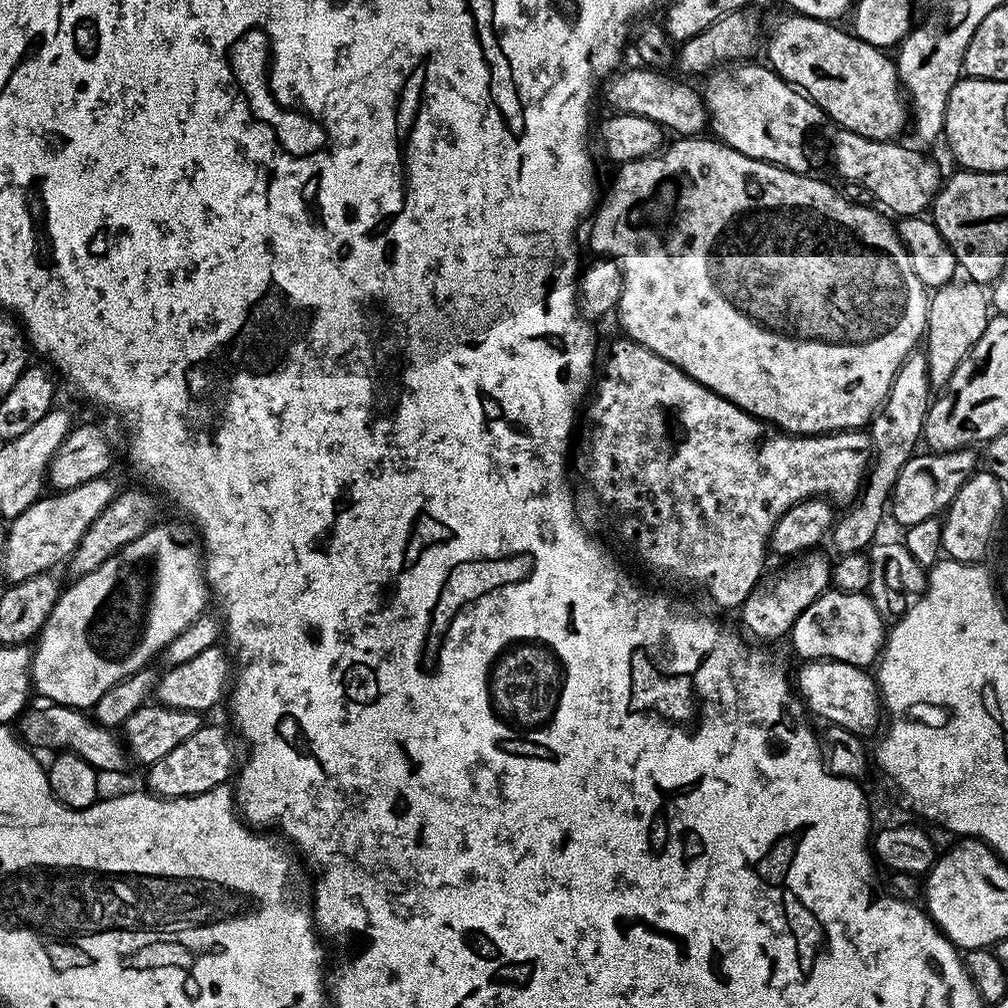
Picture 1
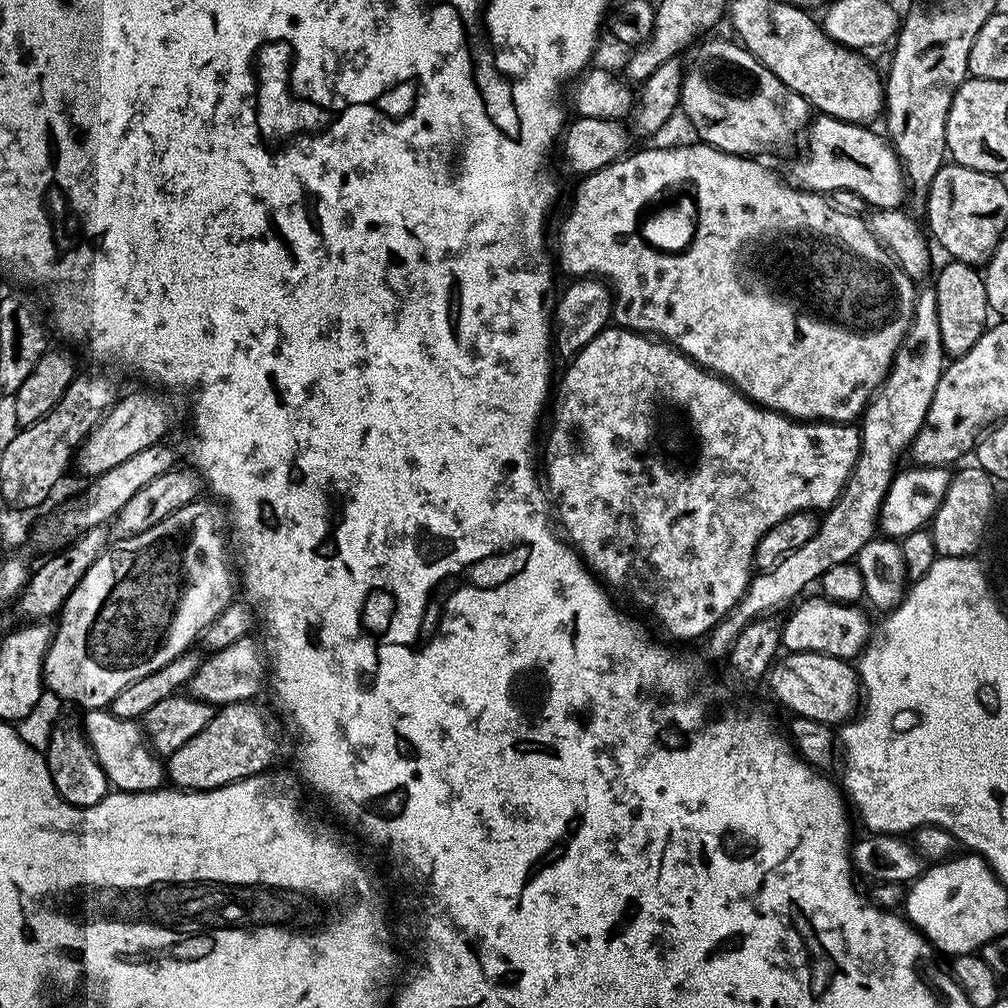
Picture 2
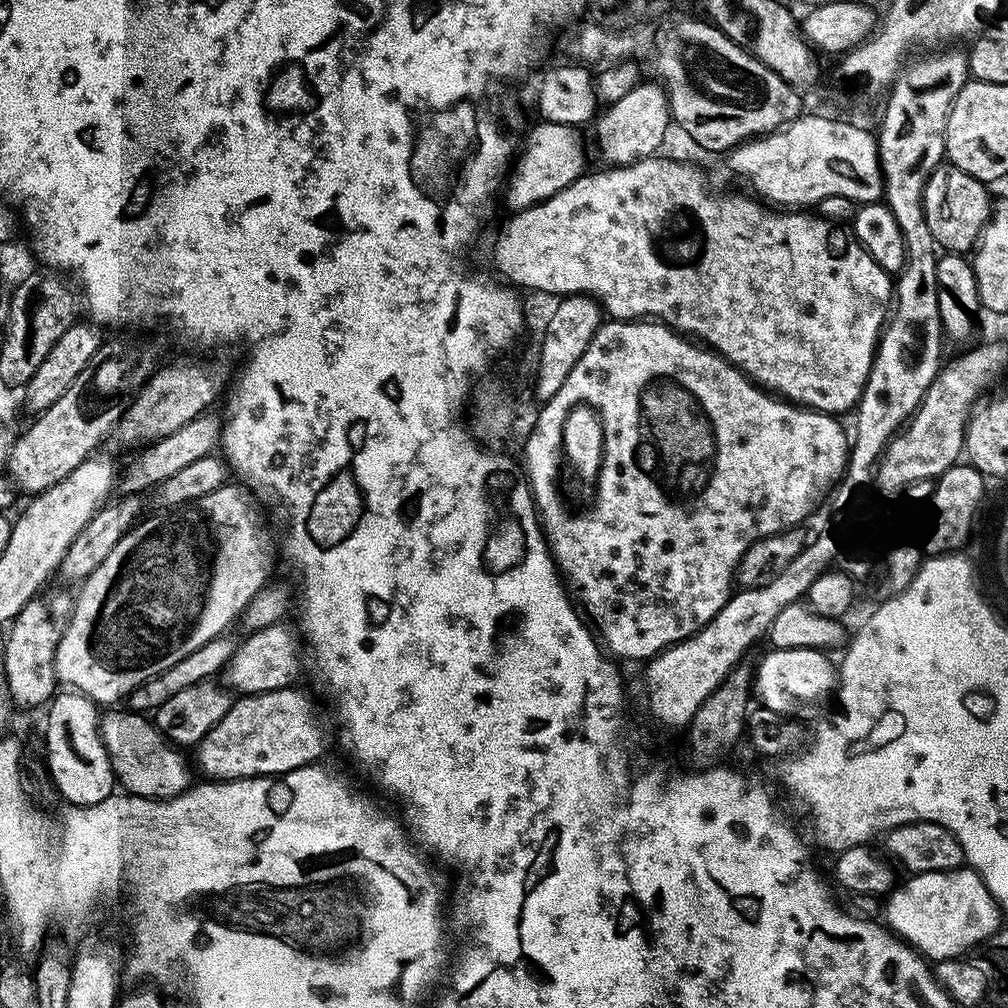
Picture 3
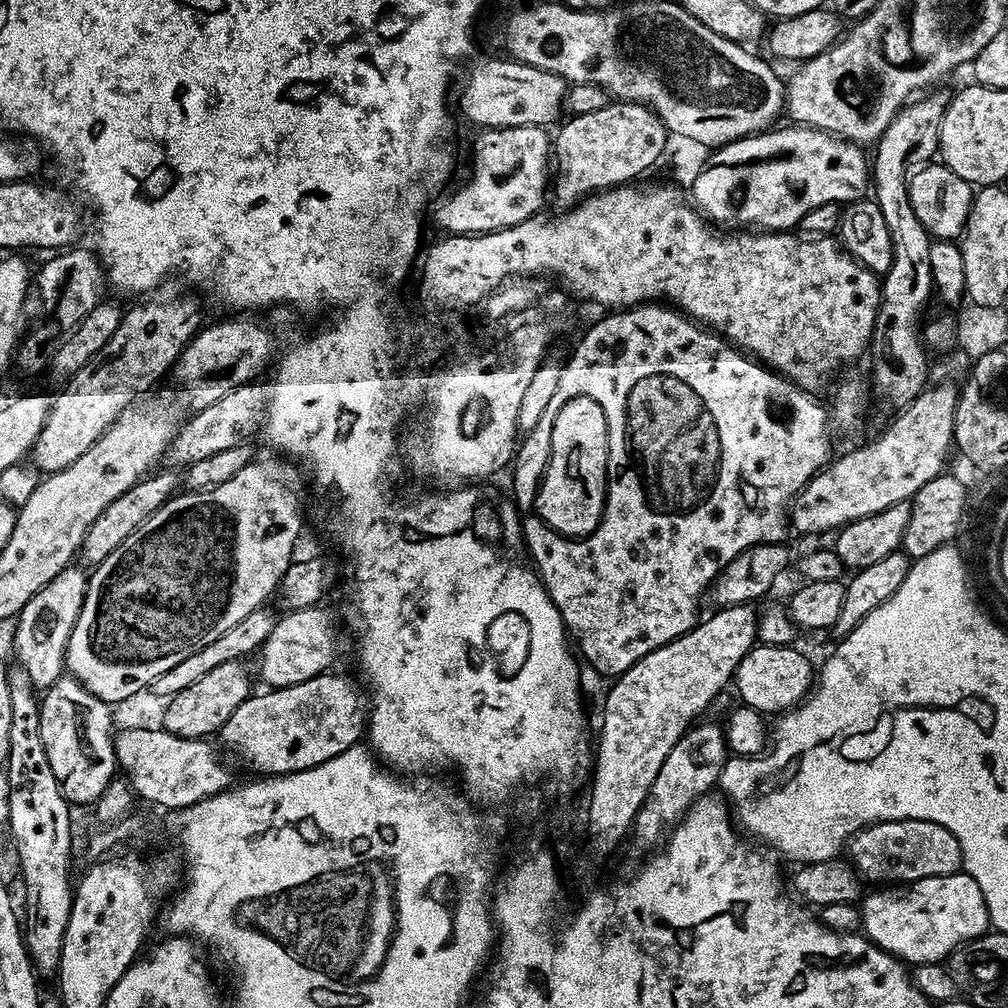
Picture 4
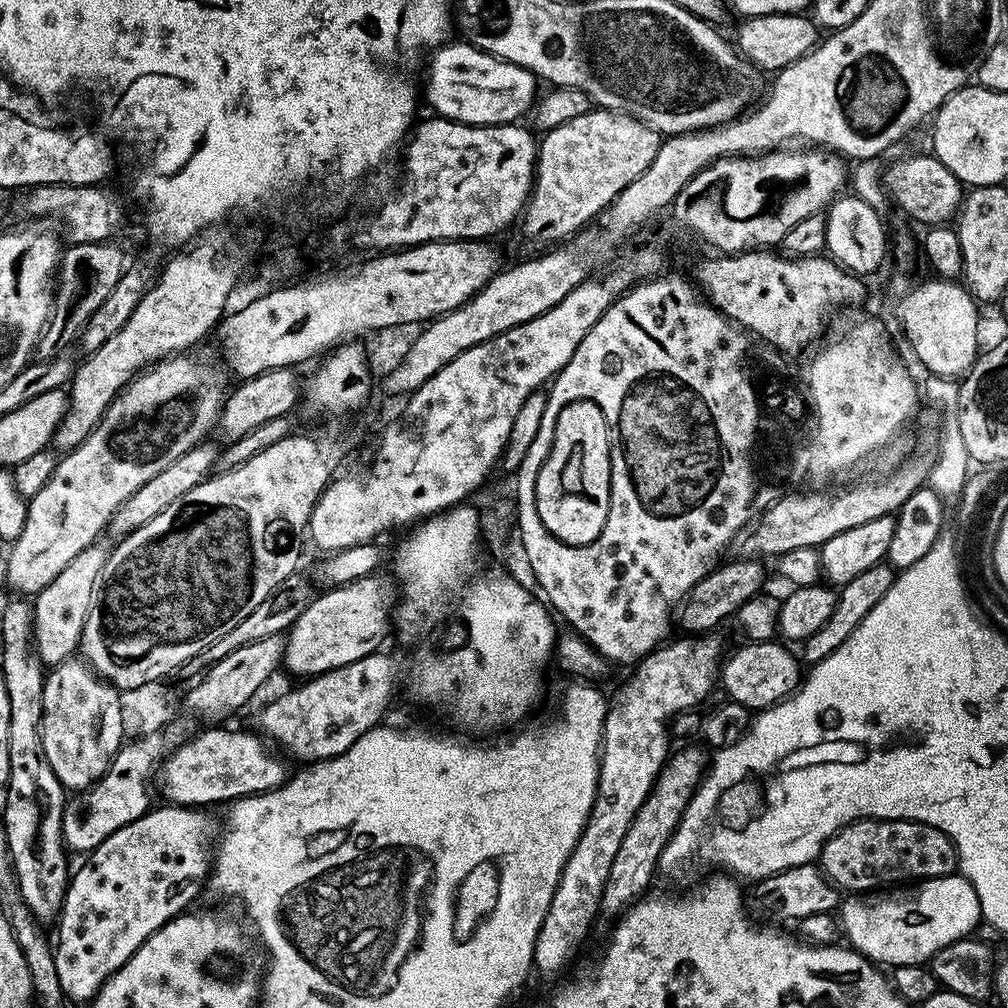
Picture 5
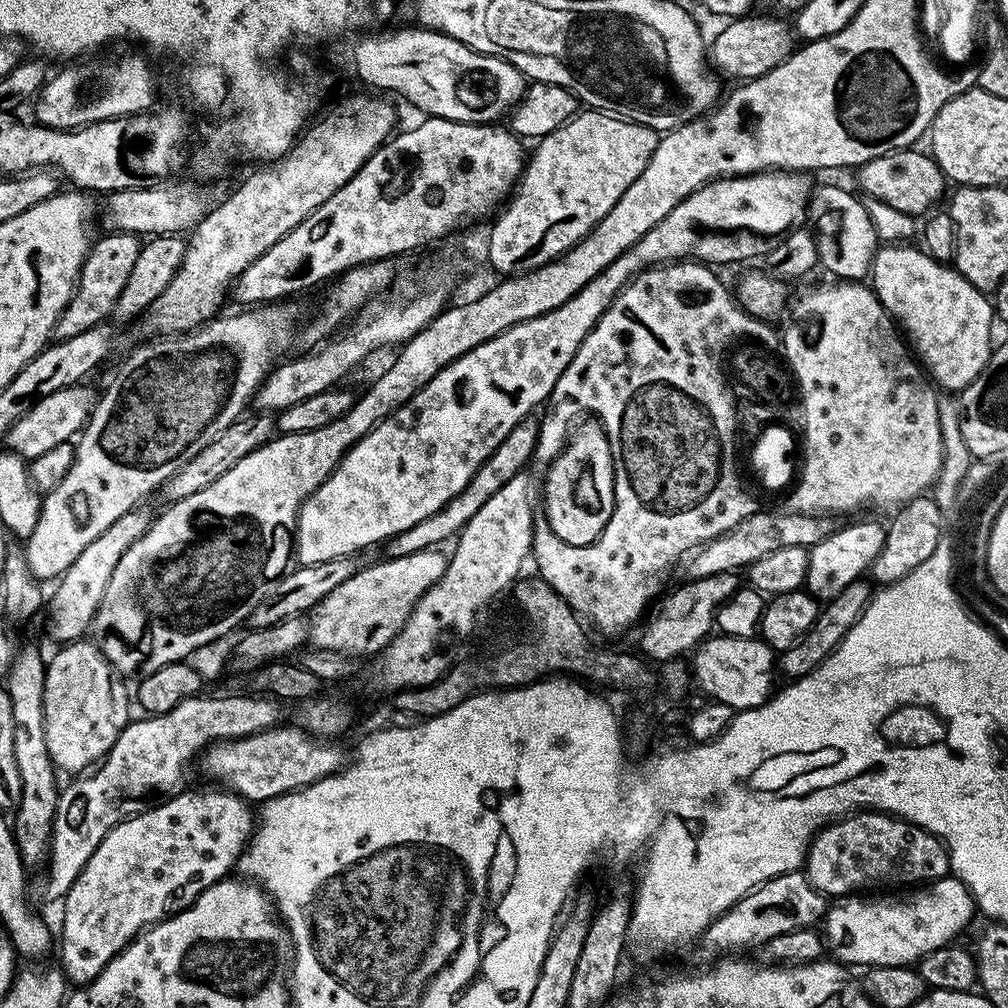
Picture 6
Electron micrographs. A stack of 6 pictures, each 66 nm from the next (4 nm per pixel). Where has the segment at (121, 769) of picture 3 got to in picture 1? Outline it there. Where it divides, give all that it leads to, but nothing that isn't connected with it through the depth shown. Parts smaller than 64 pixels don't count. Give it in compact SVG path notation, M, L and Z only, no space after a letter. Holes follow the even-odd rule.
M49 703L48 708L29 707L19 717L18 735L29 748L56 748L65 753L72 753L84 759L97 773L116 772L126 761L126 749L121 737L111 728L104 728L92 719L87 711L79 708L67 708L65 704Z

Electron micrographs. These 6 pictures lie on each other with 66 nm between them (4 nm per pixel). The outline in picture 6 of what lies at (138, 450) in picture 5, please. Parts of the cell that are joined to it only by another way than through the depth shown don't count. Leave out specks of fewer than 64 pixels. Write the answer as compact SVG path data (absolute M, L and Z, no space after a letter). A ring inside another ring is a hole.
M256 306L251 310L240 310L237 316L217 315L207 324L193 328L191 332L181 332L175 336L163 338L152 338L149 344L134 349L121 362L116 377L108 384L108 389L101 396L99 393L92 415L88 417L88 423L84 425L75 441L76 457L70 466L70 470L66 470L66 478L62 478L62 482L58 482L58 486L54 486L54 490L50 490L41 499L38 524L34 526L34 534L30 534L26 538L25 544L28 545L23 545L22 551L28 563L28 569L32 571L32 575L37 580L47 582L47 580L53 579L52 581L55 581L63 576L64 572L74 562L74 558L78 558L78 554L82 554L82 550L86 550L86 546L90 546L90 542L94 542L94 538L98 538L98 534L102 534L102 530L114 526L114 522L118 522L118 518L122 518L122 514L133 511L139 505L136 504L139 500L144 500L151 492L155 493L159 490L178 469L186 466L186 462L190 462L190 458L194 458L194 454L198 454L198 450L202 450L202 446L210 446L210 442L214 442L218 438L218 434L222 434L222 430L226 430L226 426L230 426L235 420L240 419L245 411L244 406L253 399L256 389L260 387L260 383L263 382L265 376L273 367L272 344L276 348L284 348L288 344L288 332L284 328L291 326L292 316L286 309L280 307L284 306Z

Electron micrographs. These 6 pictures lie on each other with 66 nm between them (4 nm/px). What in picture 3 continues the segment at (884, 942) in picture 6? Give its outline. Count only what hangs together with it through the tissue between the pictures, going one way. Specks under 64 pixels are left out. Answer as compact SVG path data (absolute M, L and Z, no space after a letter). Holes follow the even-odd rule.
M971 866L949 872L912 874L907 879L904 888L902 884L887 893L882 920L905 944L912 945L929 961L963 957L976 945L1000 931L1000 907L996 905L996 899L984 885L982 877Z

